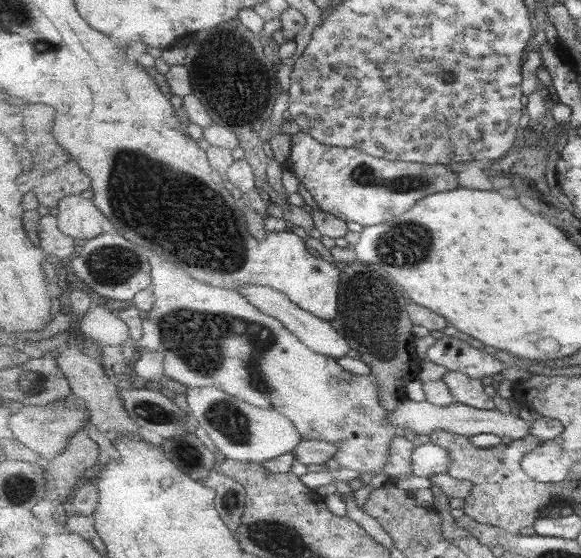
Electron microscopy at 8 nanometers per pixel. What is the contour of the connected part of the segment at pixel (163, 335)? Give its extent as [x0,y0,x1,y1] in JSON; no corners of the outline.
[137,255,404,474]

